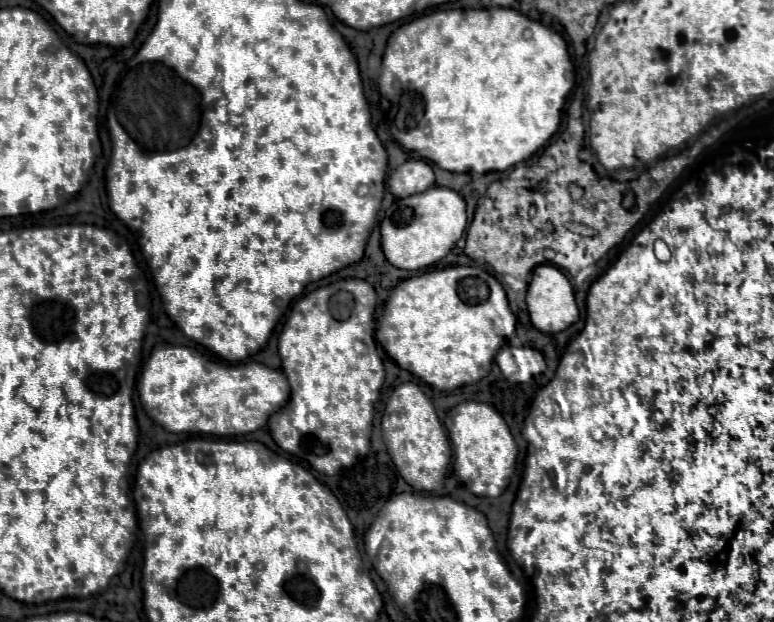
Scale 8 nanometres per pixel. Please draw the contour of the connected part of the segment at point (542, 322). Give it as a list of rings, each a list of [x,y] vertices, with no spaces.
[[[541,264],[533,270],[533,278],[527,288],[527,308],[529,308],[529,316],[531,316],[533,326],[545,334],[563,332],[579,320],[579,310],[575,304],[573,286],[567,280],[567,276],[553,264]]]

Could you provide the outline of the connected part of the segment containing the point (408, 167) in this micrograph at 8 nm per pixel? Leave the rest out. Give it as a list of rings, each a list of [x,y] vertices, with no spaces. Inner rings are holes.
[[[407,160],[389,176],[387,184],[395,198],[407,198],[431,188],[435,184],[435,174],[425,160]]]

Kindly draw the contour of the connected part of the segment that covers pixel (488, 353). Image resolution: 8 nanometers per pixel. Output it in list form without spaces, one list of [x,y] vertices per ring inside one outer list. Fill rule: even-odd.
[[[449,266],[428,269],[399,282],[389,296],[389,306],[385,304],[385,326],[381,318],[375,338],[403,370],[409,370],[437,390],[455,390],[465,384],[475,384],[489,374],[497,350],[515,333],[516,322],[505,290],[495,276],[471,266]]]

